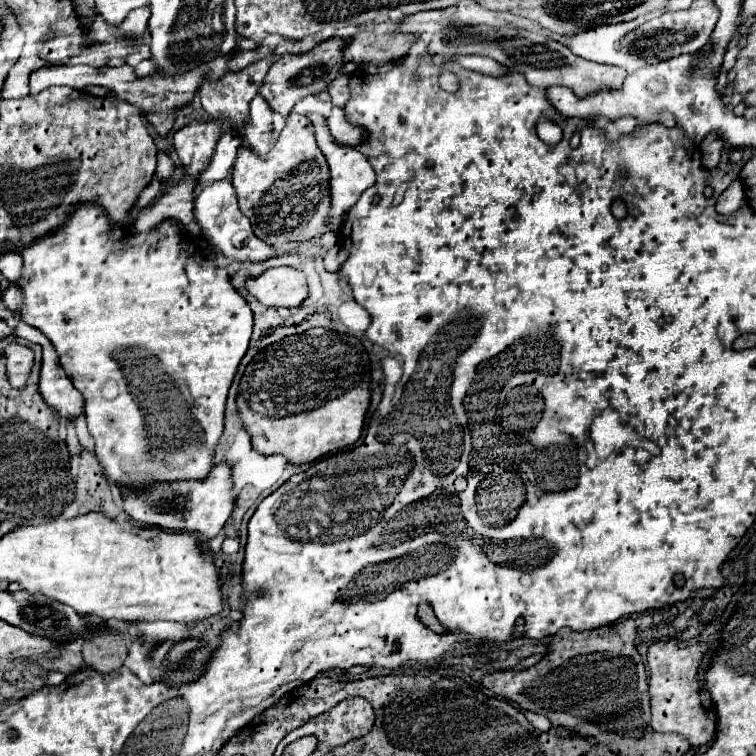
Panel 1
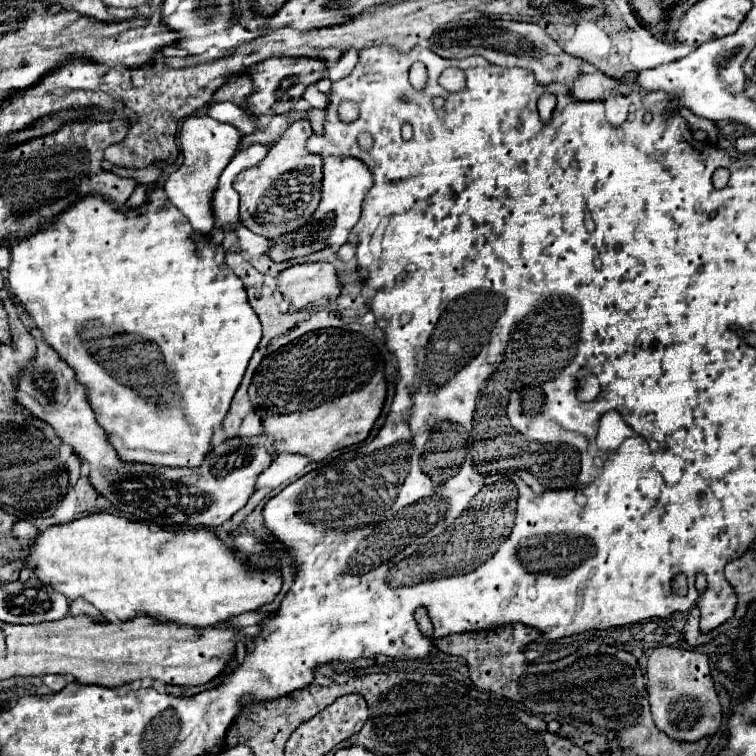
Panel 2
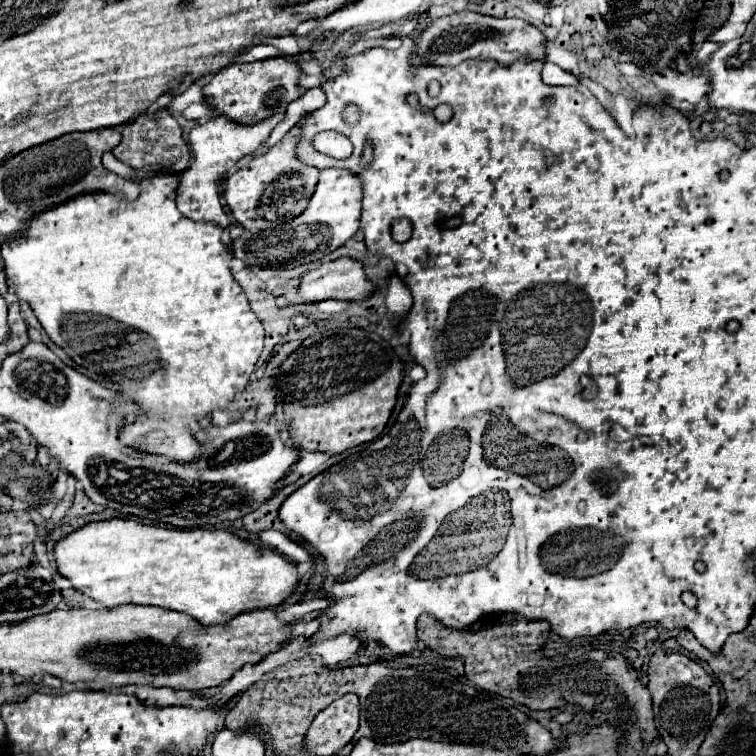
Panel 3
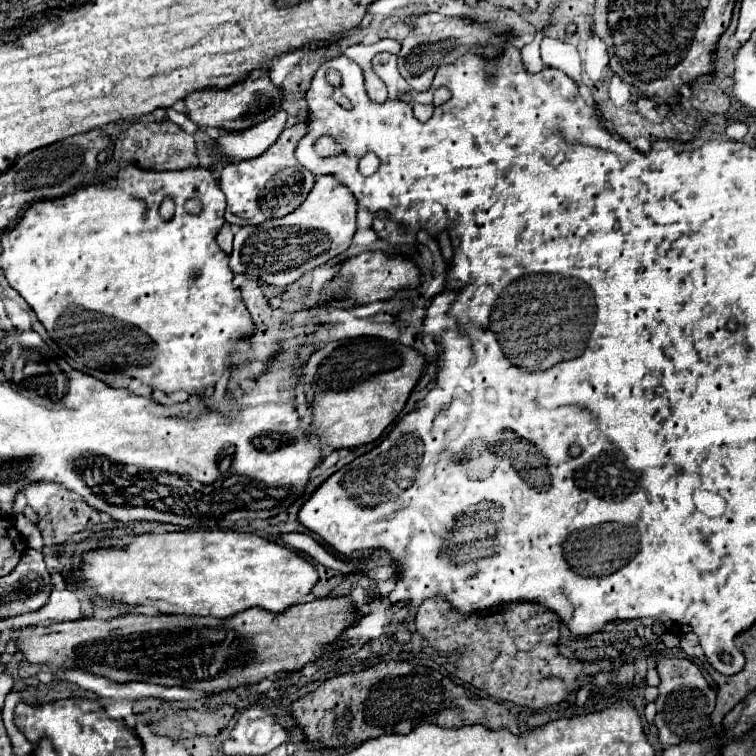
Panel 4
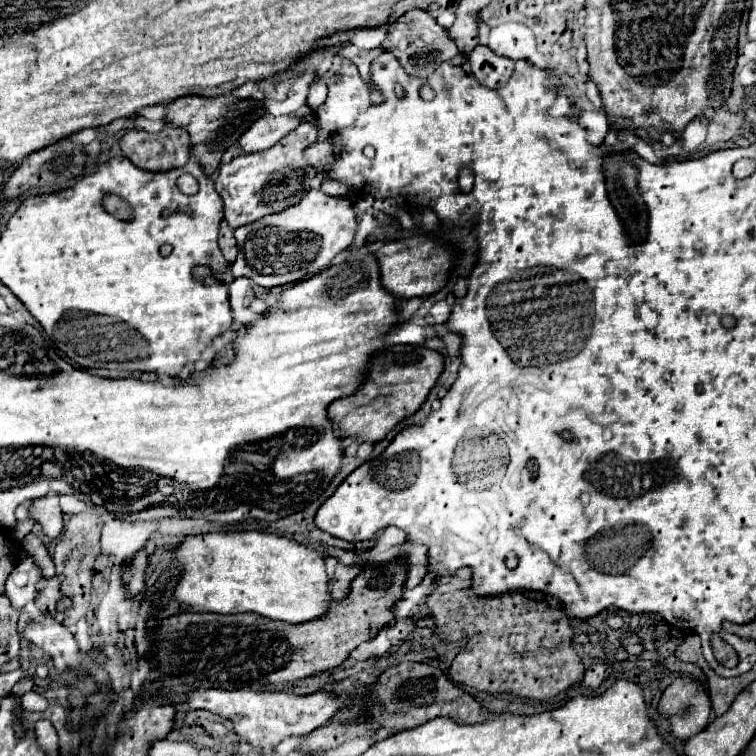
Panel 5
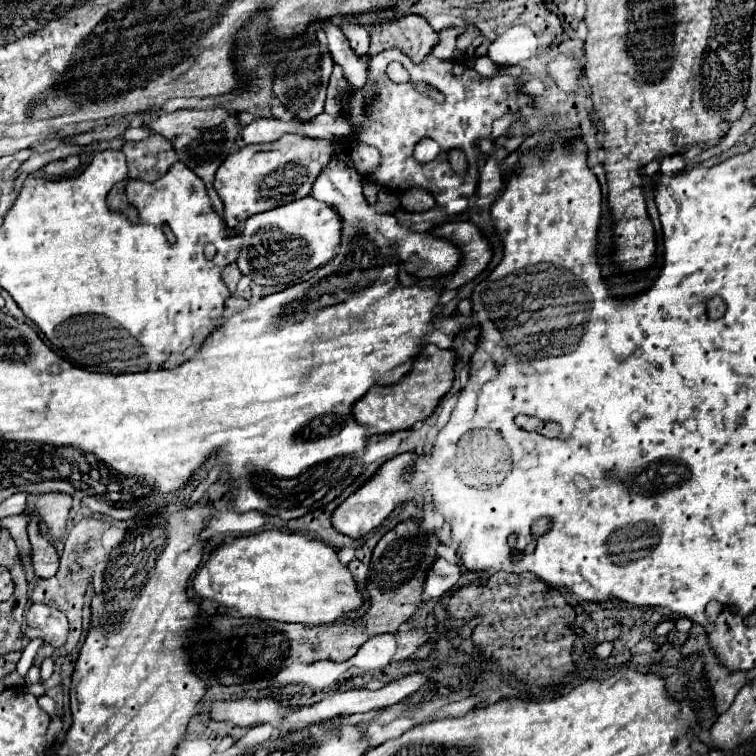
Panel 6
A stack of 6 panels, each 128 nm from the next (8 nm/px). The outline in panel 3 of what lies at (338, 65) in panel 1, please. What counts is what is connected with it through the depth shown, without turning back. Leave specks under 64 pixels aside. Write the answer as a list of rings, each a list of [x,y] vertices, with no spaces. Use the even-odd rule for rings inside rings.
[[[288,56],[266,58],[252,64],[232,64],[222,68],[210,84],[204,86],[204,96],[220,114],[226,114],[240,124],[256,124],[278,112],[286,112],[288,104],[300,98],[300,76],[302,68]]]

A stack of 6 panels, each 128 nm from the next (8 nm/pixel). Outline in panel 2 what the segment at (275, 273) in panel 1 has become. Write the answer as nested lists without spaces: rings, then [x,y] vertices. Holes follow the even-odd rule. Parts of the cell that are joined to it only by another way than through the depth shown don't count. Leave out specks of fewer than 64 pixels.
[[[328,262],[294,264],[280,272],[278,292],[296,310],[302,310],[320,298],[336,298],[340,294],[336,268]]]

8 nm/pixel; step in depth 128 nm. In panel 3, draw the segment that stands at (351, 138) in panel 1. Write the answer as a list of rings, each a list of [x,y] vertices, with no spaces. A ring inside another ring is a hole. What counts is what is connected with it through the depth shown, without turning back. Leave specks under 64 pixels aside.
[[[278,113],[268,120],[244,126],[244,124],[234,124],[226,116],[216,116],[206,124],[194,126],[188,134],[188,142],[192,148],[192,166],[180,174],[180,184],[176,188],[178,210],[194,222],[214,222],[214,224],[220,224],[222,228],[229,226],[232,241],[240,237],[243,233],[242,226],[236,222],[230,222],[220,204],[220,188],[224,184],[224,176],[228,174],[230,168],[234,168],[234,164],[242,156],[254,154],[256,148],[270,136],[272,128],[282,120],[284,120],[284,113]]]

